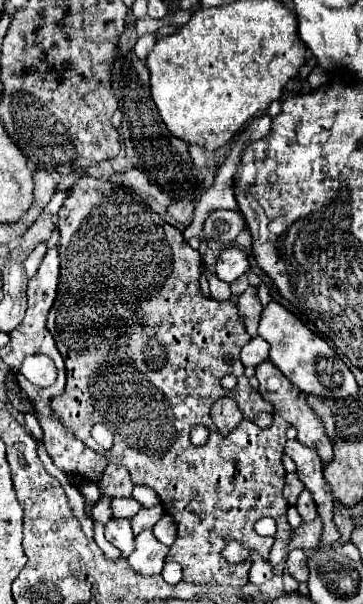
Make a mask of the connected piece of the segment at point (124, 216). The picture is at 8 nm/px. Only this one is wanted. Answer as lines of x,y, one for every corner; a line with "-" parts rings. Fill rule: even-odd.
81,177
81,179
77,179
77,183
73,185
73,189
69,191
69,197
65,199
65,203
63,203
63,207
59,209
59,213
57,213
57,229
59,229
59,285
57,285
57,297
55,297
55,303
53,303
53,307
51,307
51,311
49,311
49,317
47,317
47,329
51,331
51,335
53,335
53,339
55,339
55,347
59,349
59,353
61,353
61,357
63,357
63,361
65,361
65,369
67,369
67,387
65,387
65,391
61,393
61,395
57,395
57,397
53,397
53,401
51,401
51,405
53,405
53,411
61,417
61,421
63,421
63,425
75,435
75,437
79,437
81,441
85,441
85,445
89,445
91,449
95,449
97,453
101,453
101,455
105,455
105,459
107,459
107,463
115,463
115,465
123,465
127,471
129,471
129,475
131,475
131,481
133,481
133,485
137,485
137,483
141,483
141,485
147,485
147,487
151,487
157,495
159,495
159,499
161,499
161,505
163,505
163,509
165,509
165,513
169,513
173,519
175,519
175,523
177,523
177,539
175,539
175,543
169,547
169,553
167,553
167,561
177,561
179,565
181,565
181,569
183,569
183,581
187,581
187,583
211,583
211,585
231,585
231,587
243,587
243,585
247,585
247,571
249,571
249,567
251,567
251,563
253,561
243,561
243,563
237,563
237,565
231,565
231,563
227,563
223,557
221,557
221,549
225,547
225,543
227,541
231,541
231,539
235,539
235,541
241,541
245,547
249,547
249,549
253,549
261,559
267,559
269,557
269,551
271,551
271,545
273,545
273,541
275,539
283,539
283,541
287,541
287,539
291,539
291,535
293,535
293,527
287,523
287,509
289,509
289,505
287,505
287,501
283,499
283,485
285,485
285,471
283,471
283,465
281,465
281,457
283,457
283,449
285,449
285,443
287,443
287,435
285,435
285,431
287,431
287,427
289,427
289,423
287,421
283,421
277,413
275,413
275,409
273,409
273,405
269,403
269,401
265,401
261,395
259,395
259,391
257,389
253,389
251,385
249,385
249,379
245,377
245,367
243,367
243,363
239,361
239,351
241,351
241,347
251,339
249,337
249,333
245,331
245,325
243,325
243,319
239,317
239,313
237,313
237,305
235,303
231,303
231,301
225,301
225,303
219,303
219,301
215,301
215,299
207,299
203,293
201,293
201,289
199,289
199,277
201,277
201,271
203,271
203,261
201,261
201,255
199,255
199,251
193,251
191,247
189,247
189,243
183,239
183,235
173,227
173,225
169,225
169,223
165,223
147,203
143,203
133,191
129,191
129,189
123,189
123,187
119,187
119,185
115,185
115,183
109,183
109,181
97,181
97,179
93,179
93,177
-
227,353
231,353
233,355
233,363
225,363
225,355
-
227,373
231,373
231,375
235,375
237,379
239,379
239,383
237,383
237,389
233,389
233,391
225,391
221,385
219,385
219,381
221,381
221,377
223,375
227,375
-
221,397
231,397
233,401
237,401
237,405
239,405
239,409
241,409
241,413
243,413
243,421
227,435
227,437
221,437
219,435
219,431
215,429
215,425
213,425
213,421
211,421
211,415
209,415
209,411
211,411
211,405
217,401
217,399
221,399
-
261,413
271,413
273,415
273,423
269,425
269,429
259,429
253,421
249,421
249,419
253,419
253,417
257,417
257,415
261,415
-
97,423
101,423
101,425
105,425
111,433
113,433
113,437
115,437
115,441
113,441
113,447
111,449
103,449
101,445
97,445
95,443
95,439
91,437
91,427
93,425
97,425
-
195,425
203,425
203,427
207,427
209,429
209,439
207,439
207,443
205,445
201,445
201,447
195,447
193,443
191,443
191,439
189,439
189,433
191,433
191,429
195,427
-
261,517
273,517
275,521
277,521
277,537
275,539
271,539
271,537
261,537
261,535
257,535
255,533
255,529
253,529
253,525
255,525
255,521
259,521

